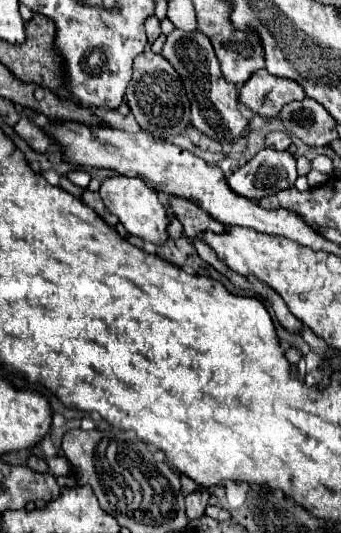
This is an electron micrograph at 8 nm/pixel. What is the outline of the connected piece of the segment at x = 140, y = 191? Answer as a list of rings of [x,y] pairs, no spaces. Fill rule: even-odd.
[[[113,175],[113,177],[107,177],[103,183],[101,183],[101,189],[99,189],[99,195],[103,199],[103,203],[107,205],[107,209],[119,217],[119,221],[123,223],[123,227],[131,233],[131,235],[137,235],[153,245],[159,245],[167,239],[167,225],[169,225],[169,219],[167,219],[167,209],[165,205],[159,201],[157,193],[151,191],[147,187],[147,183],[143,183],[143,179],[129,179],[129,177],[123,177],[123,175]]]

